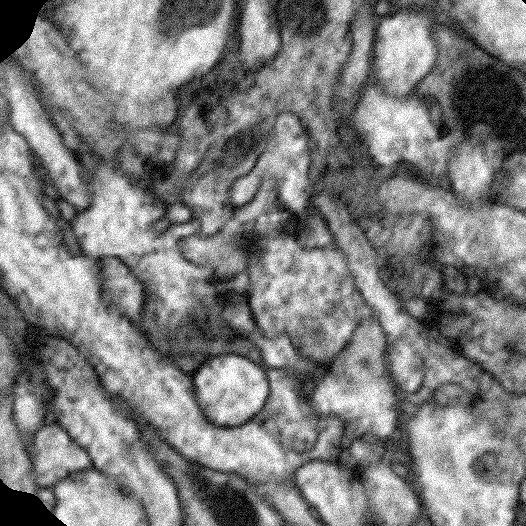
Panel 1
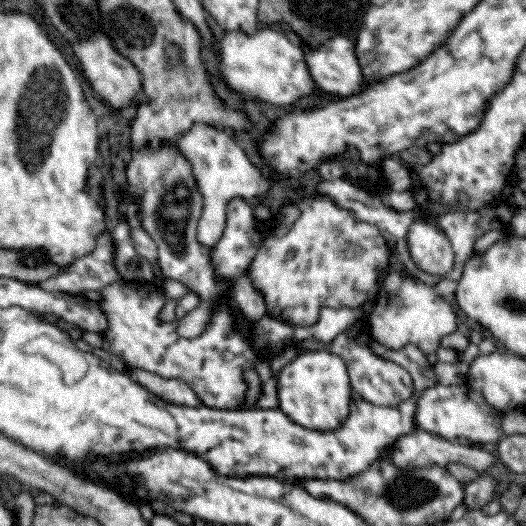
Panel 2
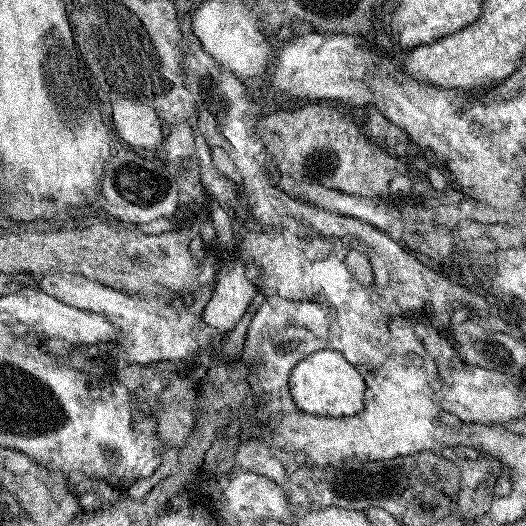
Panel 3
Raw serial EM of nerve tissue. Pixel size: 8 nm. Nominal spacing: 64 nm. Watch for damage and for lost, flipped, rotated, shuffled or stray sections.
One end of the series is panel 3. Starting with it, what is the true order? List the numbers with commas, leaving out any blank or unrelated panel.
3, 1, 2

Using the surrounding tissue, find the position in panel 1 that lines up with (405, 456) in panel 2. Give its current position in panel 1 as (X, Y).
(258, 485)

